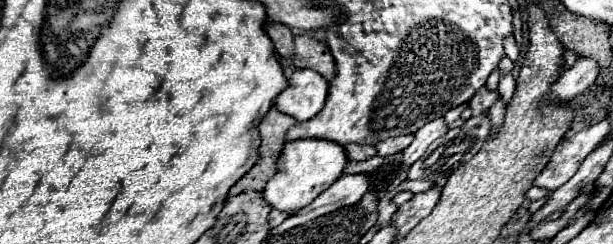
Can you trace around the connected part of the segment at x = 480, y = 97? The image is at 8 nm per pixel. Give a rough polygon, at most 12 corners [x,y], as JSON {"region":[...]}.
{"region":[[485,87],[469,101],[473,115],[489,111],[499,93]]}

